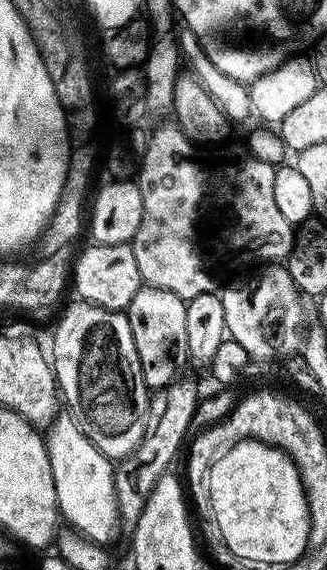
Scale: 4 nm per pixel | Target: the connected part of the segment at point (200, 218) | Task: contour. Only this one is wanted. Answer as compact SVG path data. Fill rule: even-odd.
M176 123L161 124L154 132L148 133L149 145L145 148L145 153L141 159L141 171L137 173L135 182L143 194L143 222L139 222L139 230L135 230L135 238L131 242L135 262L139 266L139 274L142 281L148 287L159 290L171 290L180 300L188 302L204 292L217 292L222 287L226 279L225 271L228 268L245 268L248 264L253 266L273 266L278 262L288 261L289 251L293 249L293 237L295 235L294 225L283 218L283 214L275 206L275 167L267 162L259 162L249 153L248 147L225 148L229 146L209 146L202 150Z

